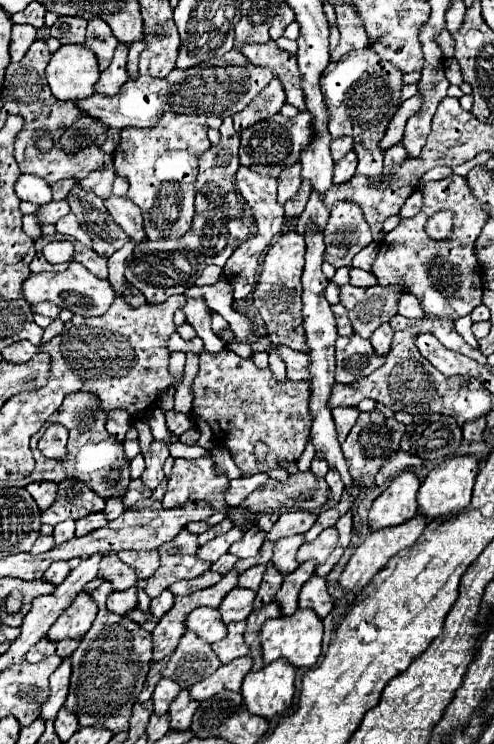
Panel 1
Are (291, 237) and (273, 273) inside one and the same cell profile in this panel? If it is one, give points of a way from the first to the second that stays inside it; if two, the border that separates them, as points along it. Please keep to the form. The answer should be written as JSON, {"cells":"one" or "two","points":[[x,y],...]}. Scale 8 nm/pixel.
{"cells":"one","points":[[285,256]]}

